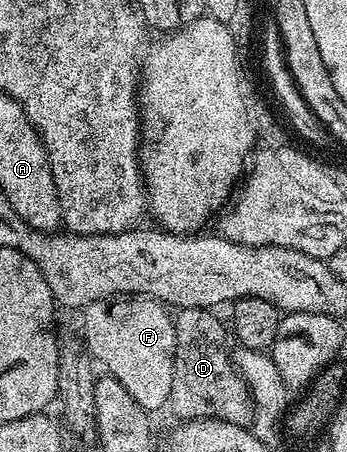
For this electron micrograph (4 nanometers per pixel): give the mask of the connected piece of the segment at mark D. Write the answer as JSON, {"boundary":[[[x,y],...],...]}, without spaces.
{"boundary":[[[186,308],[180,310],[175,315],[176,325],[176,372],[173,376],[173,390],[170,392],[167,405],[172,408],[173,412],[180,417],[180,420],[195,420],[197,418],[213,418],[214,420],[222,420],[223,422],[229,422],[235,426],[242,426],[245,428],[251,427],[252,424],[252,397],[250,392],[246,388],[246,384],[240,379],[240,371],[236,369],[234,365],[233,355],[230,353],[230,346],[228,350],[228,338],[230,339],[229,331],[224,331],[224,326],[215,318],[213,311],[208,308]]]}

